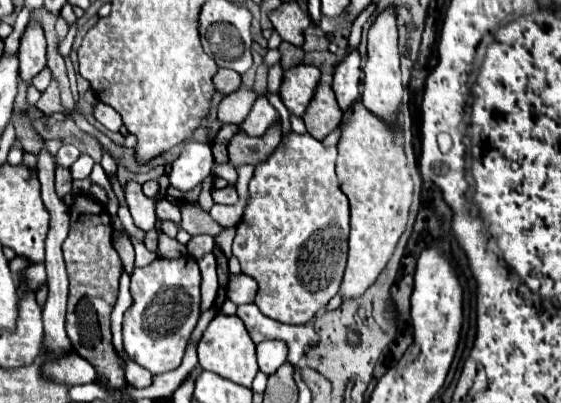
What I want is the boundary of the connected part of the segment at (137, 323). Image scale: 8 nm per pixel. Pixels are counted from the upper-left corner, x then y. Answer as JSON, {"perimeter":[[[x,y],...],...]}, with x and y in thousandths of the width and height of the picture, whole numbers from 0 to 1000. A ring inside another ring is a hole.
{"perimeter":[[[280,638],[262,663],[241,667],[234,682],[237,757],[219,792],[219,861],[223,876],[269,921],[287,931],[323,906],[333,841],[358,782],[358,677],[344,638],[291,643]]]}

